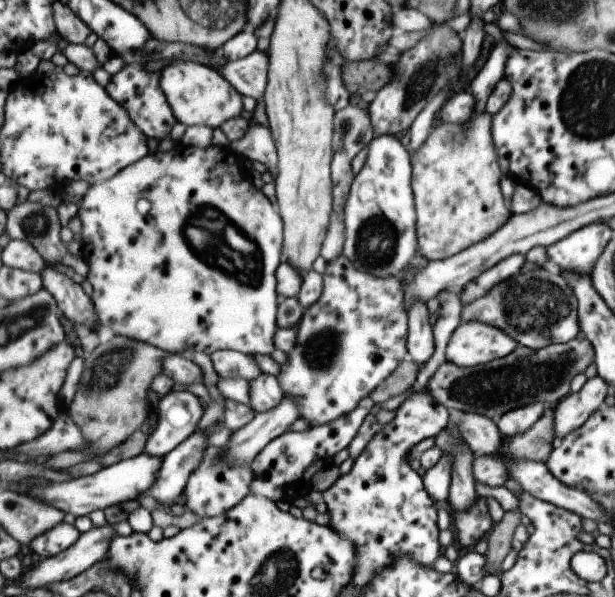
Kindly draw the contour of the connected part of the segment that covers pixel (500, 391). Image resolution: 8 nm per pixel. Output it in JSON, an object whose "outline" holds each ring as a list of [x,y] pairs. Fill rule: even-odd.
{"outline":[[[575,338],[564,343],[552,342],[549,346],[537,349],[528,349],[523,345],[516,347],[504,357],[490,360],[486,363],[471,365],[470,367],[460,367],[449,361],[442,362],[433,373],[428,382],[428,391],[431,396],[450,413],[474,412],[489,418],[496,423],[505,411],[516,409],[536,402],[545,406],[555,406],[562,398],[569,393],[571,379],[579,373],[583,373],[585,367],[591,362],[594,350],[587,339],[576,340]]]}

